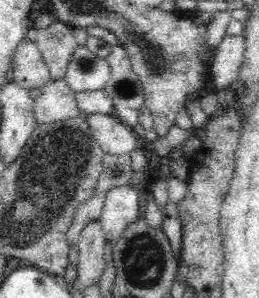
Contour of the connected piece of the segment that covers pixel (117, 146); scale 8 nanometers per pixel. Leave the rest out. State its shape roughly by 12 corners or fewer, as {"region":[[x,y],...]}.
{"region":[[112,113],[89,114],[87,123],[108,155],[138,149],[130,126]]}

